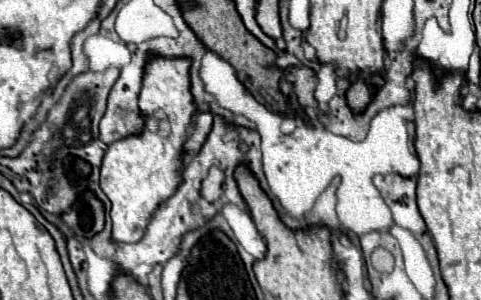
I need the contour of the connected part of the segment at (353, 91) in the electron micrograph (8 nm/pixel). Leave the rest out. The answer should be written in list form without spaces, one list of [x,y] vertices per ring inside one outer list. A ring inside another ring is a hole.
[[[362,78],[354,80],[354,84],[350,86],[350,90],[346,94],[350,108],[358,110],[358,112],[366,108],[366,104],[370,102],[370,96],[372,96],[372,90],[370,90],[370,86],[366,86],[366,82]]]

